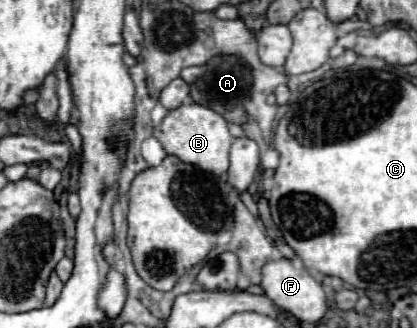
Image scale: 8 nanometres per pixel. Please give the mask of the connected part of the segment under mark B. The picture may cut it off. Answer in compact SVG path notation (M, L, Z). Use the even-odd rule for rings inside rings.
M187 102L169 110L163 122L153 130L153 136L163 144L167 154L177 156L185 164L193 164L217 176L225 174L229 168L229 146L233 142L233 136L229 134L229 122L207 106Z

